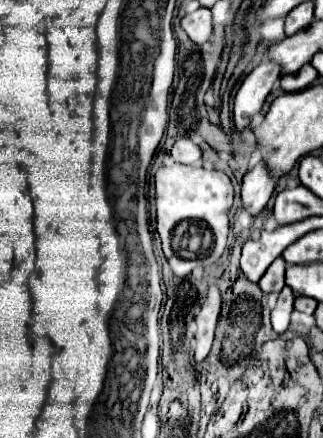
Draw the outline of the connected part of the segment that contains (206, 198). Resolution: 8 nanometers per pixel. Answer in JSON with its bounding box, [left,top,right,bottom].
[154,140,234,278]

